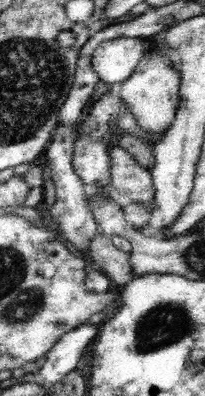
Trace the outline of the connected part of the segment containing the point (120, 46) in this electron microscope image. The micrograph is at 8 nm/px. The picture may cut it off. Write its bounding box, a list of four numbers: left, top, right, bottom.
[92,37,145,87]

